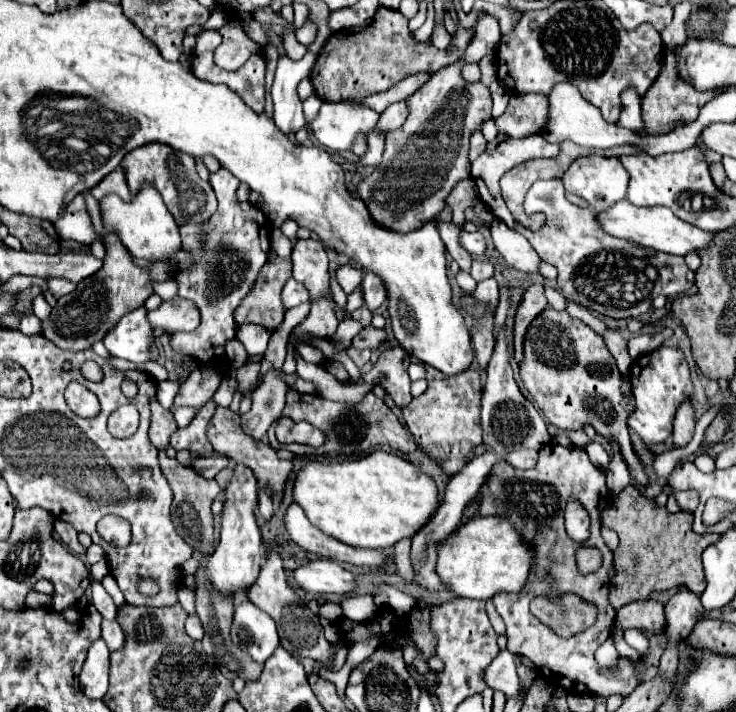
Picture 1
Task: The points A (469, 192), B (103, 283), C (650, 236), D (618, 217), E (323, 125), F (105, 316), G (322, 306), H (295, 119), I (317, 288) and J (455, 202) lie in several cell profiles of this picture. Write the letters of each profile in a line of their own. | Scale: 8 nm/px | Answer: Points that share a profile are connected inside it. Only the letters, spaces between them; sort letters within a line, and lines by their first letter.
A J
B F
C D
E
G
H
I

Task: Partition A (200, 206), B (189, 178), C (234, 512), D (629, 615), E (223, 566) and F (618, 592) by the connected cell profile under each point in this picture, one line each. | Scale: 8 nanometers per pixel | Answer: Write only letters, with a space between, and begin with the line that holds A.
A B
C E
D
F

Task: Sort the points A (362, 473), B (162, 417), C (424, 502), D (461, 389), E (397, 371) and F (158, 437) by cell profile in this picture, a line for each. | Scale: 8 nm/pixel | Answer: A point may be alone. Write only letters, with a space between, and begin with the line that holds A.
A C
B F
D
E

